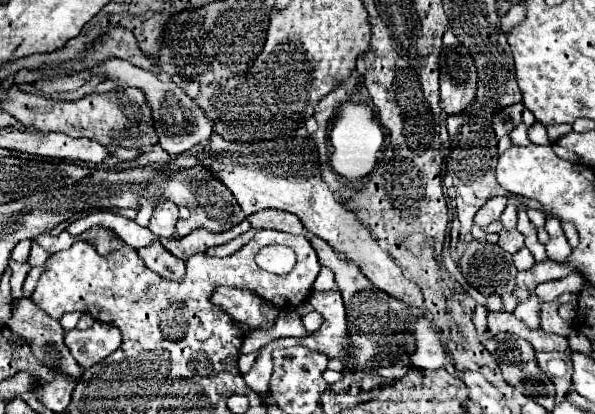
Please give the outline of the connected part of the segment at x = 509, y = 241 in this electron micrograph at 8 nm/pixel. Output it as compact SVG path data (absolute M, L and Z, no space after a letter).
M516 228L512 230L502 230L500 232L500 241L498 245L508 251L508 253L516 253L520 247L524 247L524 235Z

